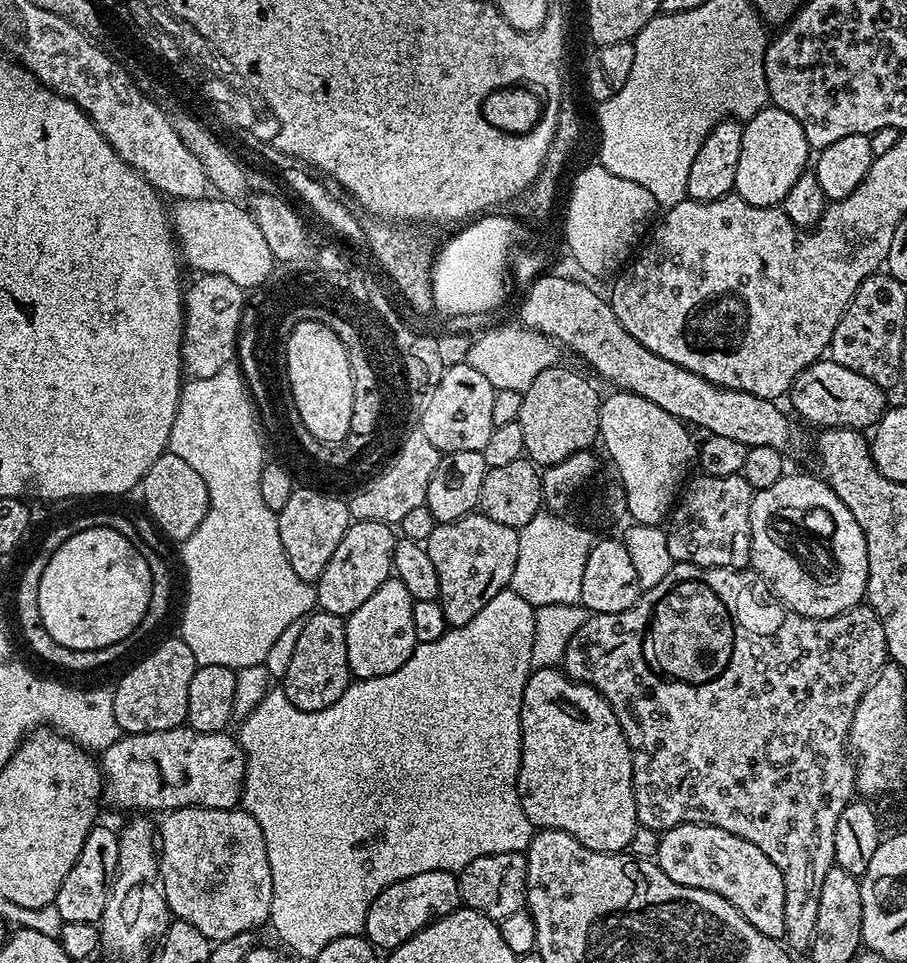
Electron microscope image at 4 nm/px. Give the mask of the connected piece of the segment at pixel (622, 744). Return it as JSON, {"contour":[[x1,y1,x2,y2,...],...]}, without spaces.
{"contour":[[556,666,537,668,531,673,528,681,524,683,524,693,522,694,520,769,516,779,516,789,520,795,520,805,526,814,526,818,530,818,530,822,537,829,556,828,560,832,565,832,574,838,578,838,578,842,582,842,582,846,599,852,622,852,631,845,634,838,634,830,638,827,634,790,632,789,632,751,626,742,624,731,614,714,614,710,608,705,606,698,597,688,592,688,589,684,581,684,579,680,571,680]]}

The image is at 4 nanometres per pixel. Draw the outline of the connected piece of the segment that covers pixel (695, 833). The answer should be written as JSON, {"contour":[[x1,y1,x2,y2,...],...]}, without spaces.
{"contour":[[679,824,661,835,655,862,670,882,710,890,726,898,754,930,762,930,771,940,784,940,786,882,782,882,782,870,778,870,754,842,746,842,746,838,738,838,709,824]]}

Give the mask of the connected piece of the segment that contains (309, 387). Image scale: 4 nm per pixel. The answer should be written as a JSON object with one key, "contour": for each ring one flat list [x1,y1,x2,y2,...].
{"contour":[[300,320,286,339,288,388,294,412,314,438,326,443,342,442,350,433,350,410,354,399,348,378,347,360,338,334,320,321]]}

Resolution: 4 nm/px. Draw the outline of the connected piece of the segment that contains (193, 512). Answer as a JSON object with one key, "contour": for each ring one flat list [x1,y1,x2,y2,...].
{"contour":[[165,450,156,459,154,466,146,470,138,488,139,491,144,491,144,504,148,507,153,522,172,540,177,542,188,540,190,534,198,530,202,518,206,518,208,509,206,482,202,482,202,477,173,452]]}

